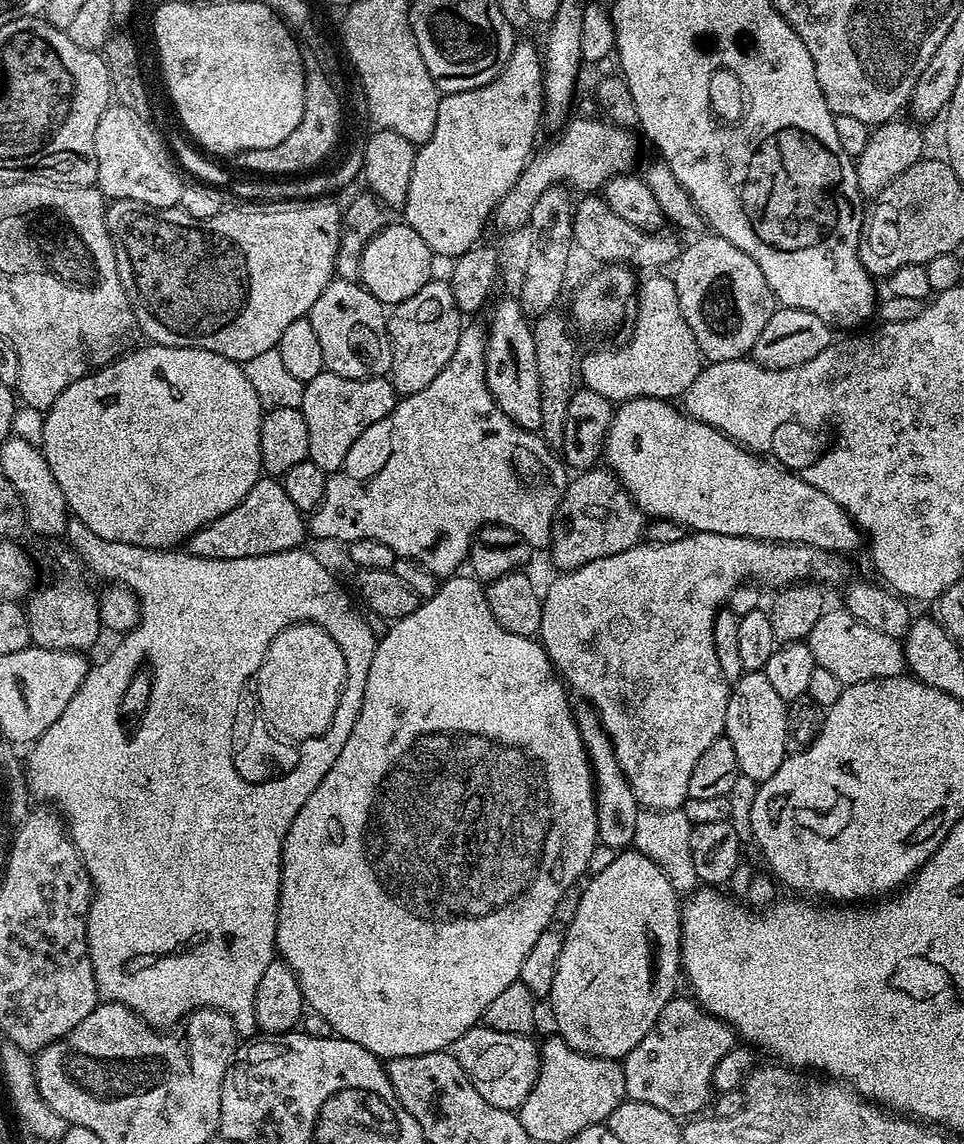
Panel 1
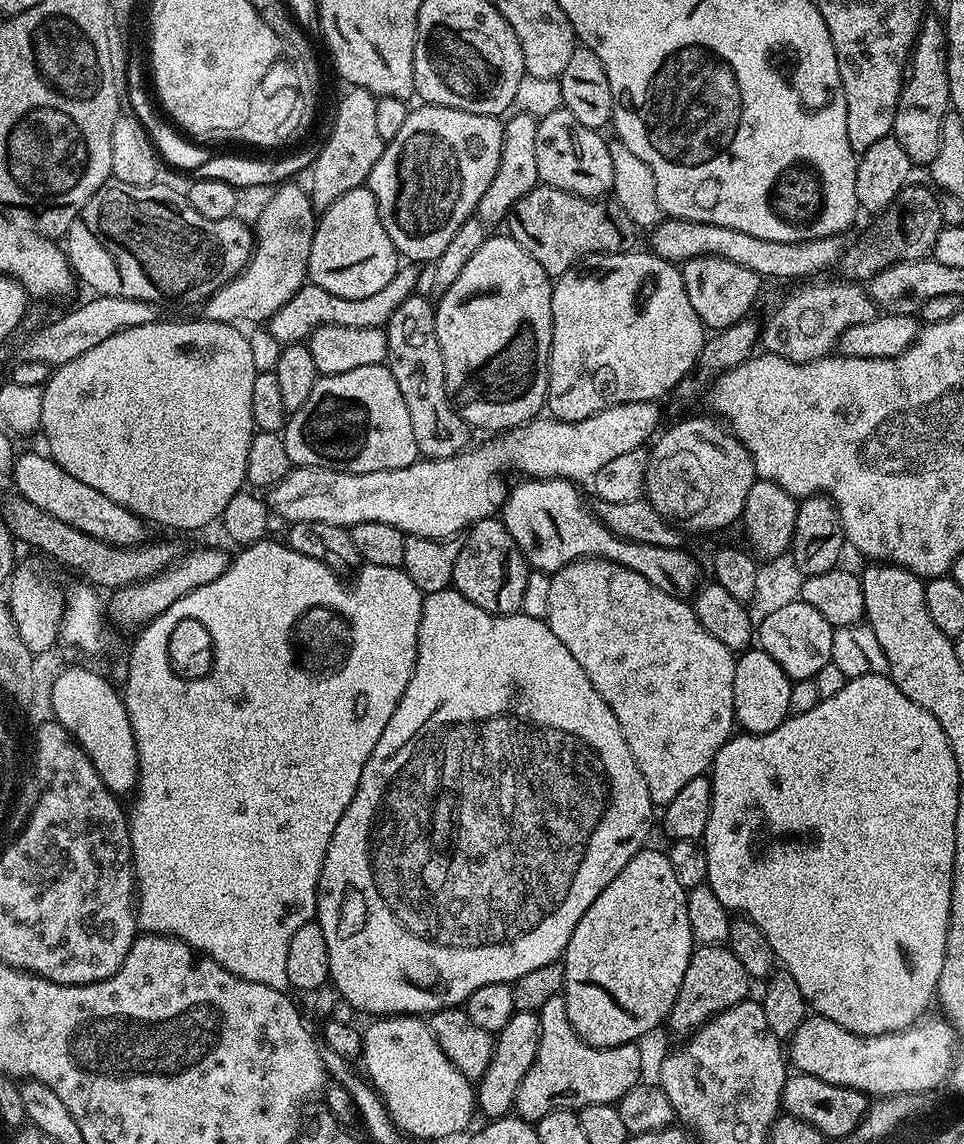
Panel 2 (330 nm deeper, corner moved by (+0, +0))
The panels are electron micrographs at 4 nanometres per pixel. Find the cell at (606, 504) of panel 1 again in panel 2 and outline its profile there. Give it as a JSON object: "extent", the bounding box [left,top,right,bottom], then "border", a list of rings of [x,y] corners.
{"extent":[644,416,758,533],"border":[[[704,416],[698,417],[697,420],[680,420],[673,428],[665,427],[655,437],[650,448],[644,479],[644,496],[660,516],[685,533],[716,532],[735,520],[737,523],[744,514],[746,494],[750,494],[750,486],[758,478],[746,446],[742,446],[742,442],[737,440],[723,423],[712,420],[707,420]]]}

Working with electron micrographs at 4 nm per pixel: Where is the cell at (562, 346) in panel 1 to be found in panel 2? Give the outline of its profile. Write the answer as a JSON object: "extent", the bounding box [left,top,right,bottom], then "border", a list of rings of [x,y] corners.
{"extent":[506,182,625,277],"border":[[[541,182],[522,198],[518,198],[506,221],[506,228],[512,239],[522,246],[522,250],[526,250],[526,254],[530,254],[530,258],[534,258],[534,262],[538,262],[538,266],[546,270],[548,277],[563,276],[565,272],[573,271],[583,256],[592,258],[597,254],[619,252],[625,247],[624,232],[604,203],[603,199],[587,200],[584,196],[575,196],[566,190],[558,190]]]}

